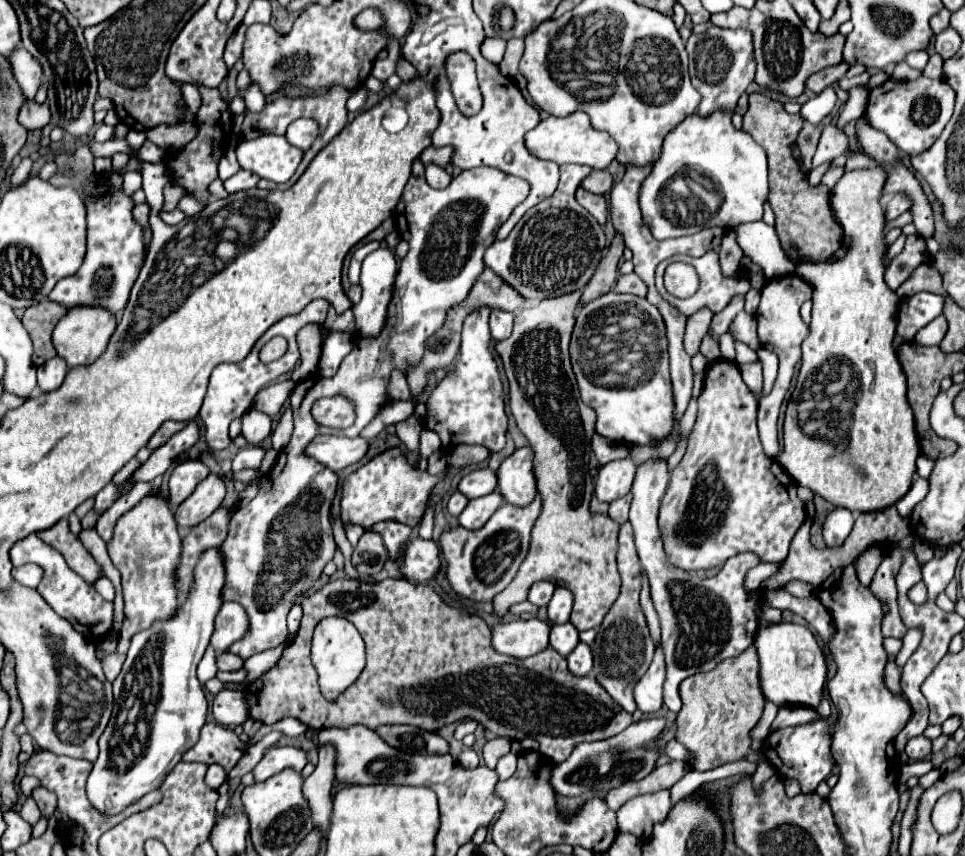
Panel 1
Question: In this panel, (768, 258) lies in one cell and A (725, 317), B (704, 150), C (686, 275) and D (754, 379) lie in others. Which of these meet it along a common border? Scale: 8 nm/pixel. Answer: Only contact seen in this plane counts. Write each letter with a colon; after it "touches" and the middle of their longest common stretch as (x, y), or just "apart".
A: apart
B: touches (748, 221)
C: apart
D: apart

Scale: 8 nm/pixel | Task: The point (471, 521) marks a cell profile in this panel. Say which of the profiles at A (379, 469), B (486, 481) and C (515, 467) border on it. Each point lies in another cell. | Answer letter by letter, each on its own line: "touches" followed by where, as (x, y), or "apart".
A: apart
B: touches (482, 495)
C: touches (501, 496)

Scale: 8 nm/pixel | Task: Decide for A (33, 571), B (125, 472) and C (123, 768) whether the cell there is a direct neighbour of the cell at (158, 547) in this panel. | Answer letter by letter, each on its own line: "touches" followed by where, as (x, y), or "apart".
A: apart
B: apart
C: touches (151, 625)

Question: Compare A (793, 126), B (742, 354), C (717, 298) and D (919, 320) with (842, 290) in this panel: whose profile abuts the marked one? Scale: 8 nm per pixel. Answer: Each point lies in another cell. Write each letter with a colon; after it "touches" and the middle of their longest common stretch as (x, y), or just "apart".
A: touches (836, 222)
B: apart
C: apart
D: touches (896, 318)

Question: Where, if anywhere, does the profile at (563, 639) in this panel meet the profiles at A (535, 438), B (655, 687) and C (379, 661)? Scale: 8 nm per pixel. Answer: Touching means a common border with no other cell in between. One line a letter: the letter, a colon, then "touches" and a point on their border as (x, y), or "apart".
A: touches (574, 626)
B: apart
C: touches (556, 651)

